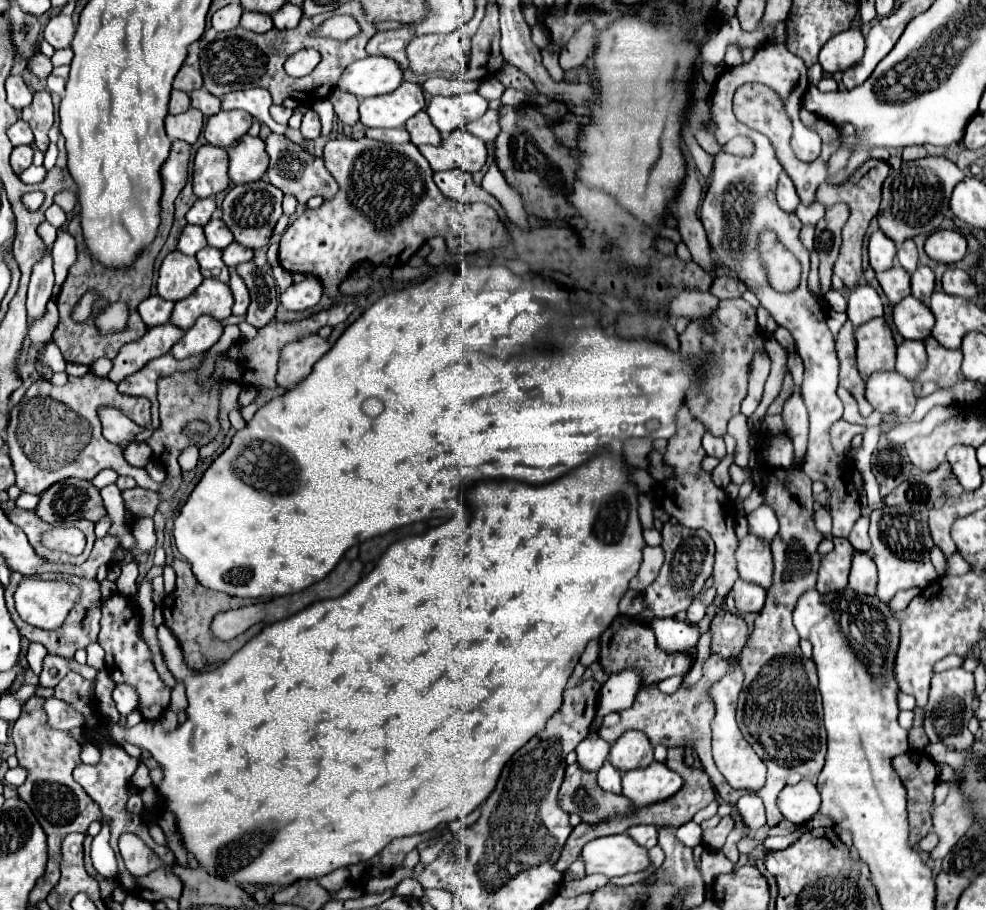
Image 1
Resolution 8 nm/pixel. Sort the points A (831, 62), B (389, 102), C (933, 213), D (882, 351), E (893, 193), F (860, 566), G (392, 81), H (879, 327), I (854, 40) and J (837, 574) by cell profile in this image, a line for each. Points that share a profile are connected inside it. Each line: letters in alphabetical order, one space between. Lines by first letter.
A I
B
C E
D H
F
G
J

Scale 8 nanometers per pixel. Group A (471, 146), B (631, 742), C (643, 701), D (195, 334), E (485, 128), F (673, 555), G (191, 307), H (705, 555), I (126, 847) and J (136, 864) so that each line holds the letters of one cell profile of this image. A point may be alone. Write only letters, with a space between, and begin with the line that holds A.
A
B
C
D
E
F H
G
I J

